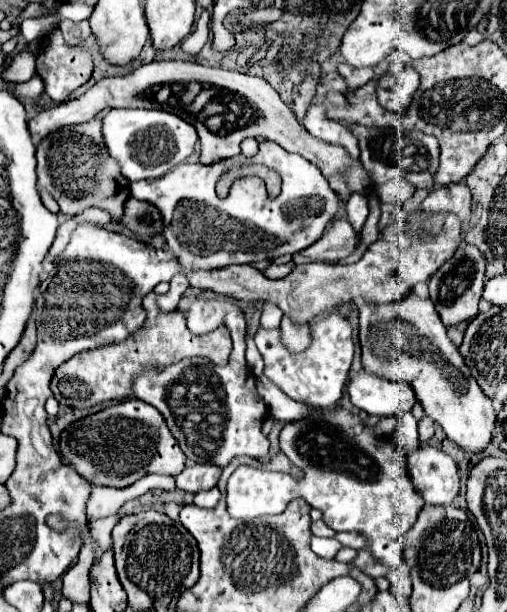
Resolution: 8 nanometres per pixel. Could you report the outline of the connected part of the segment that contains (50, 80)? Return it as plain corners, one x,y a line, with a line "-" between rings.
53,30
47,38
47,46
37,56
37,72
45,82
45,92
55,102
65,102
75,88
89,80
93,60
87,50
67,46
61,30

